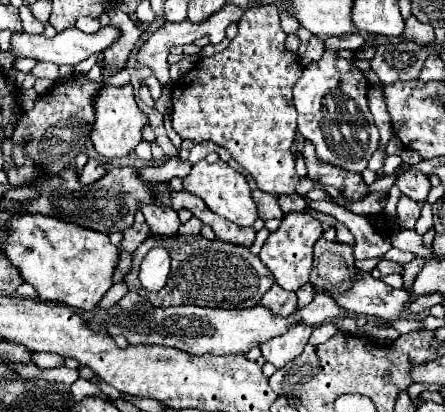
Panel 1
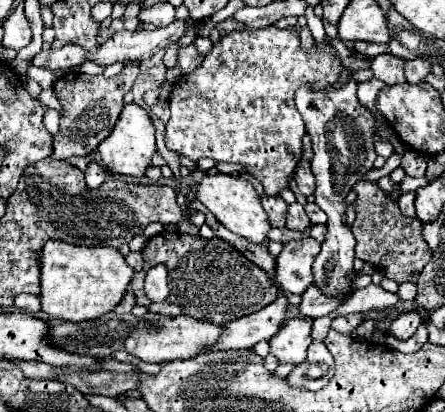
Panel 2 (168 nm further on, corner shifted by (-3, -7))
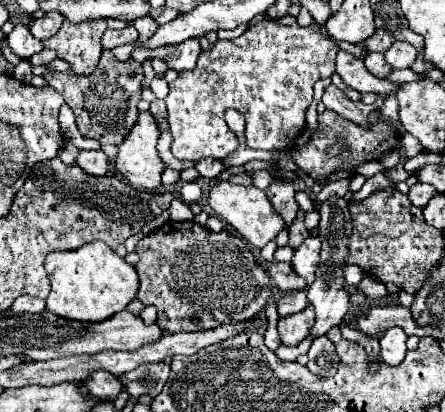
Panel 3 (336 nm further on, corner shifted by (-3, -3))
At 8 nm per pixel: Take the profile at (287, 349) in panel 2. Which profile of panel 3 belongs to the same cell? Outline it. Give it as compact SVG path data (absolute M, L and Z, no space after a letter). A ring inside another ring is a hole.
M306 307L306 311L280 317L278 319L278 333L282 339L282 345L298 345L304 337L308 337L310 329L314 325L314 307Z

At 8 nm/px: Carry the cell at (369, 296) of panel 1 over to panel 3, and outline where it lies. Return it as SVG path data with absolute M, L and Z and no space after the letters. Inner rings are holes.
M300 289L300 291L294 291L294 293L290 293L278 301L278 313L282 317L286 317L292 313L304 311L308 305L310 305L310 301L306 299L306 289Z

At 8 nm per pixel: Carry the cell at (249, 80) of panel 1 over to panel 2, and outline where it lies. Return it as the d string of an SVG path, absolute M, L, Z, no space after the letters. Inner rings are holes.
M270 25L262 31L228 33L212 47L200 67L174 83L168 99L172 117L166 123L166 147L192 161L210 157L218 163L240 163L264 185L266 195L278 195L280 189L288 187L288 179L294 175L302 157L304 123L294 105L296 89L308 85L318 91L322 87L318 81L326 81L326 87L330 87L338 81L342 69L342 61L330 43L316 43L314 49L302 51L300 35L294 27L278 29L276 25Z

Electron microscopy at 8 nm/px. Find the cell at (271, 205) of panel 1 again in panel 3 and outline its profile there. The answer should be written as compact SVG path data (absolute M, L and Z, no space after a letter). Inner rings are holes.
M274 181L268 189L266 189L266 195L274 207L274 211L284 219L284 223L292 223L296 211L298 211L298 205L294 201L294 193L296 193L296 183L290 183L290 181Z

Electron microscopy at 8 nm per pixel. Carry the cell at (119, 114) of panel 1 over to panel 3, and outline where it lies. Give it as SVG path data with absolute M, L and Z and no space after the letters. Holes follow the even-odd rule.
M140 111L138 121L124 137L118 147L114 161L116 171L120 171L134 189L152 191L160 185L160 173L164 165L156 151L156 141L160 137L158 125L150 111Z

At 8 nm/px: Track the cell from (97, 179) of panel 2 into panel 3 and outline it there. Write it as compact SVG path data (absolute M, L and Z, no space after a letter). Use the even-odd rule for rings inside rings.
M80 151L76 163L94 177L102 177L108 171L108 163L106 163L106 155L102 151Z

